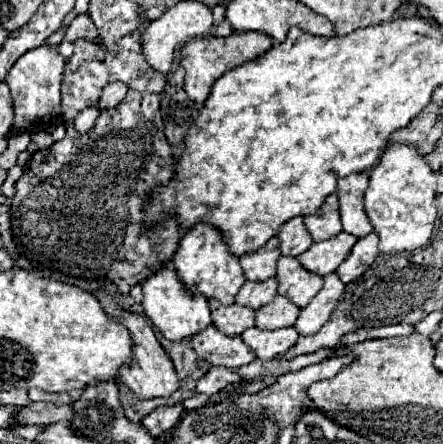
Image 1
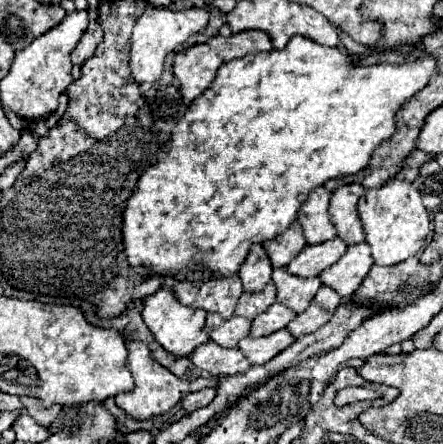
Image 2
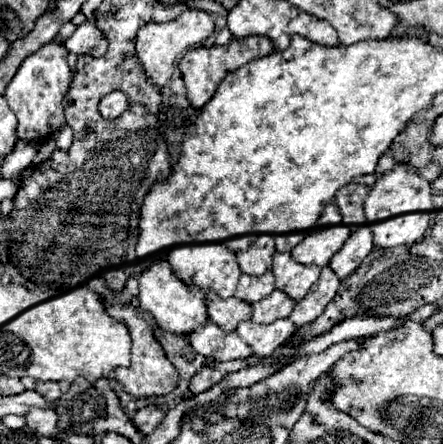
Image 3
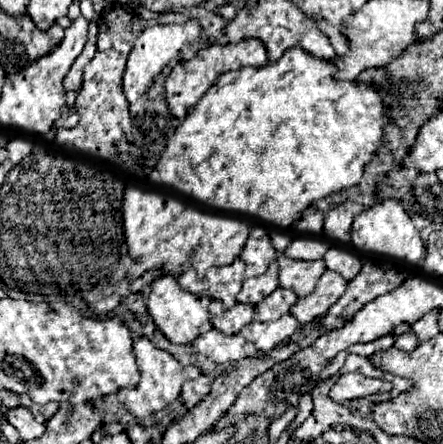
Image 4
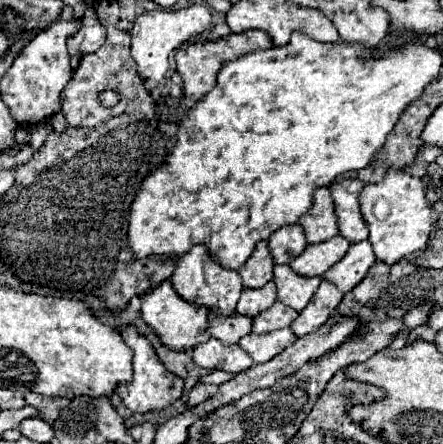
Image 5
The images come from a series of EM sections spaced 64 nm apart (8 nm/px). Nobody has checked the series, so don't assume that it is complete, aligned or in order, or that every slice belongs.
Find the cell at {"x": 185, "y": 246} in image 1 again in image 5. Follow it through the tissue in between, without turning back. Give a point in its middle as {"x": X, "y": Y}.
{"x": 198, "y": 278}

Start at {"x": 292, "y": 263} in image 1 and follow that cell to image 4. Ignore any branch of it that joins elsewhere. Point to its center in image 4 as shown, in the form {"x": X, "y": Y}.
{"x": 303, "y": 277}

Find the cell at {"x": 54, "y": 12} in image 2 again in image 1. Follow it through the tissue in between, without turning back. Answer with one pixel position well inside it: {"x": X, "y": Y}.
{"x": 14, "y": 1}

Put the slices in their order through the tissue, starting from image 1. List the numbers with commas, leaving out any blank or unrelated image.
1, 3, 5, 2, 4

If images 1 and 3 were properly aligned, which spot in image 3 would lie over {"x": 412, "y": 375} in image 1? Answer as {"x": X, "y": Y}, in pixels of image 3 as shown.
{"x": 409, "y": 364}

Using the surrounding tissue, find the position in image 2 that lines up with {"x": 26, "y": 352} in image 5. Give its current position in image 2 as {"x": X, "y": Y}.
{"x": 26, "y": 352}

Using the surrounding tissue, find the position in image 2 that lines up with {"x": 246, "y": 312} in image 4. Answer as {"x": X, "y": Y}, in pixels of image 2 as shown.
{"x": 242, "y": 328}

